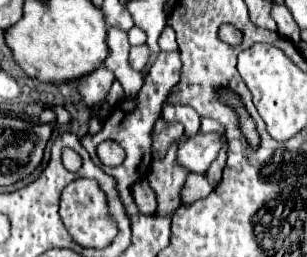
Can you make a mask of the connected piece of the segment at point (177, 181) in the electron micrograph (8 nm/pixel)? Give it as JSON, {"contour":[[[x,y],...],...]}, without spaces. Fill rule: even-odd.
{"contour":[[[182,134],[180,140],[176,140],[164,158],[154,160],[146,178],[150,182],[150,186],[154,188],[156,196],[158,196],[158,214],[172,214],[178,206],[180,206],[180,188],[186,182],[186,170],[182,166],[176,164],[176,148],[178,144],[186,140],[186,136]]]}

